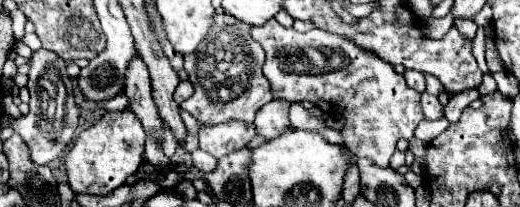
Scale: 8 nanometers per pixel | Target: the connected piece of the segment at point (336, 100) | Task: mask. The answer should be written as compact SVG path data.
M275 19L267 21L261 27L253 27L251 35L255 41L259 41L265 49L265 67L263 75L271 81L273 97L275 99L287 99L291 103L295 101L309 101L313 105L319 105L321 111L339 115L345 119L345 125L341 129L341 135L345 139L345 145L355 157L369 157L379 167L389 165L389 157L395 153L395 143L399 139L411 139L415 127L423 119L419 93L411 89L403 75L395 73L393 65L385 63L383 59L375 57L373 53L365 53L365 49L359 49L353 41L347 41L343 37L337 37L333 33L311 29L307 33L299 33L295 29L285 29Z

